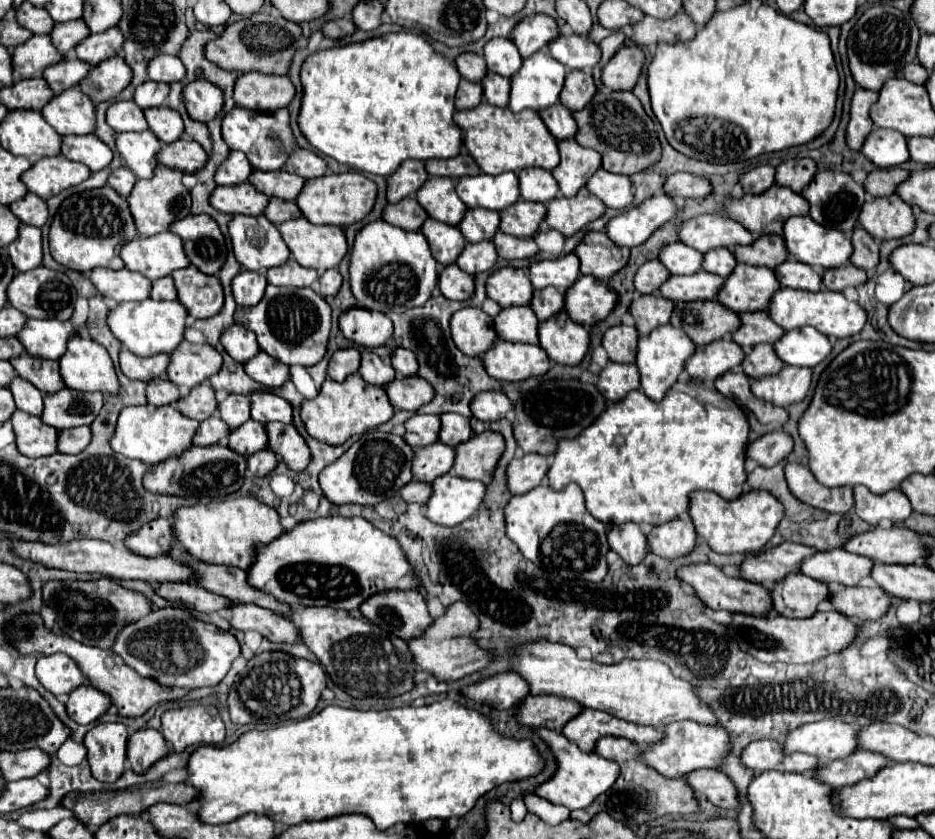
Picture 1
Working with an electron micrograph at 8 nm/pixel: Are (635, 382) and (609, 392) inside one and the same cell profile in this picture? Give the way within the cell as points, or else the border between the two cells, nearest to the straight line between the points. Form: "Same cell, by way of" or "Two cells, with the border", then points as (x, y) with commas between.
Same cell, by way of (617, 386)

